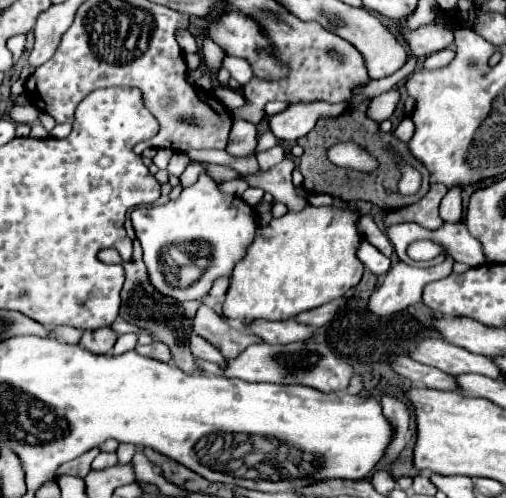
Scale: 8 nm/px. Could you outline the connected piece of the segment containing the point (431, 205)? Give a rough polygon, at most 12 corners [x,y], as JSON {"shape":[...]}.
{"shape":[[431,185],[415,205],[385,213],[385,227],[415,221],[439,229],[445,185]]}

